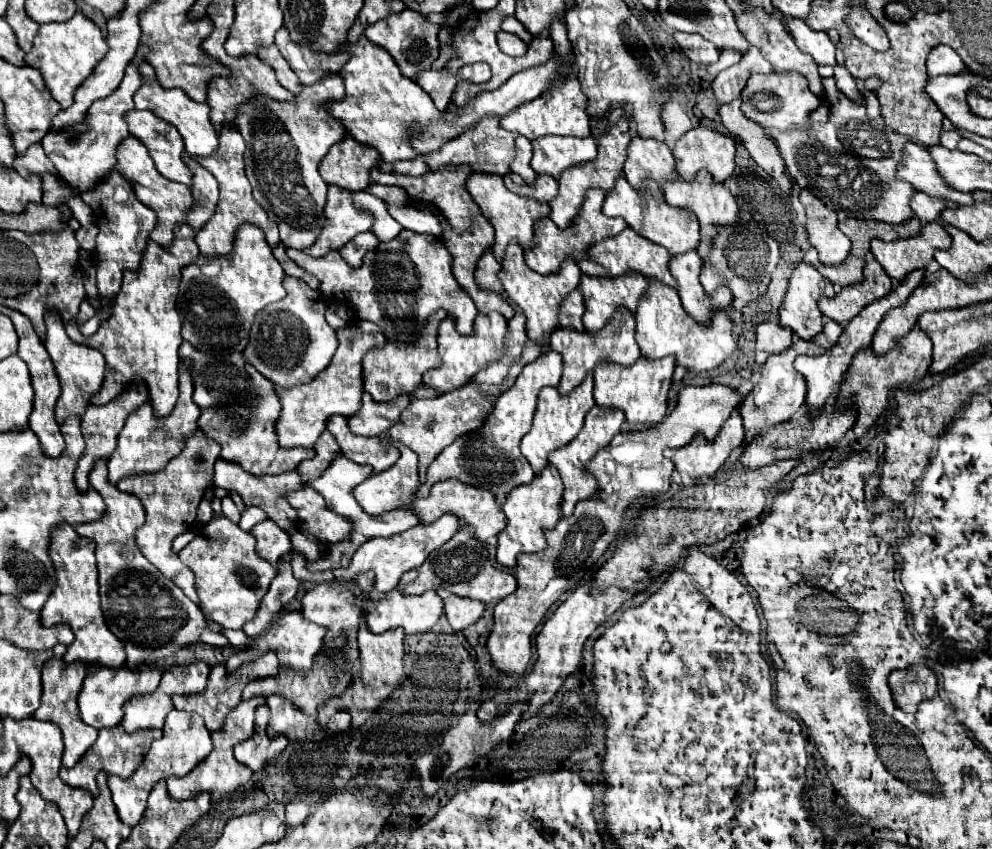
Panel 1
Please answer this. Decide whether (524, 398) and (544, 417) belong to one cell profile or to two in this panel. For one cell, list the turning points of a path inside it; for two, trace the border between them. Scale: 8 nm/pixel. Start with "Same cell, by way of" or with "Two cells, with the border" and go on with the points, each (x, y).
Two cells, with the border (534, 475), (531, 464), (529, 464), (529, 461), (521, 452), (520, 443), (523, 436), (531, 429), (539, 392), (547, 386), (557, 387)

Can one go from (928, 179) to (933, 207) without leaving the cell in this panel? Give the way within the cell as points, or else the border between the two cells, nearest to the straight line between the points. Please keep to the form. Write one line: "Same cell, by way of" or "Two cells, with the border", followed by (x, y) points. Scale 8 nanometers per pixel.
Two cells, with the border (916, 191), (924, 192), (929, 196), (952, 200), (953, 202), (956, 202), (958, 206)

